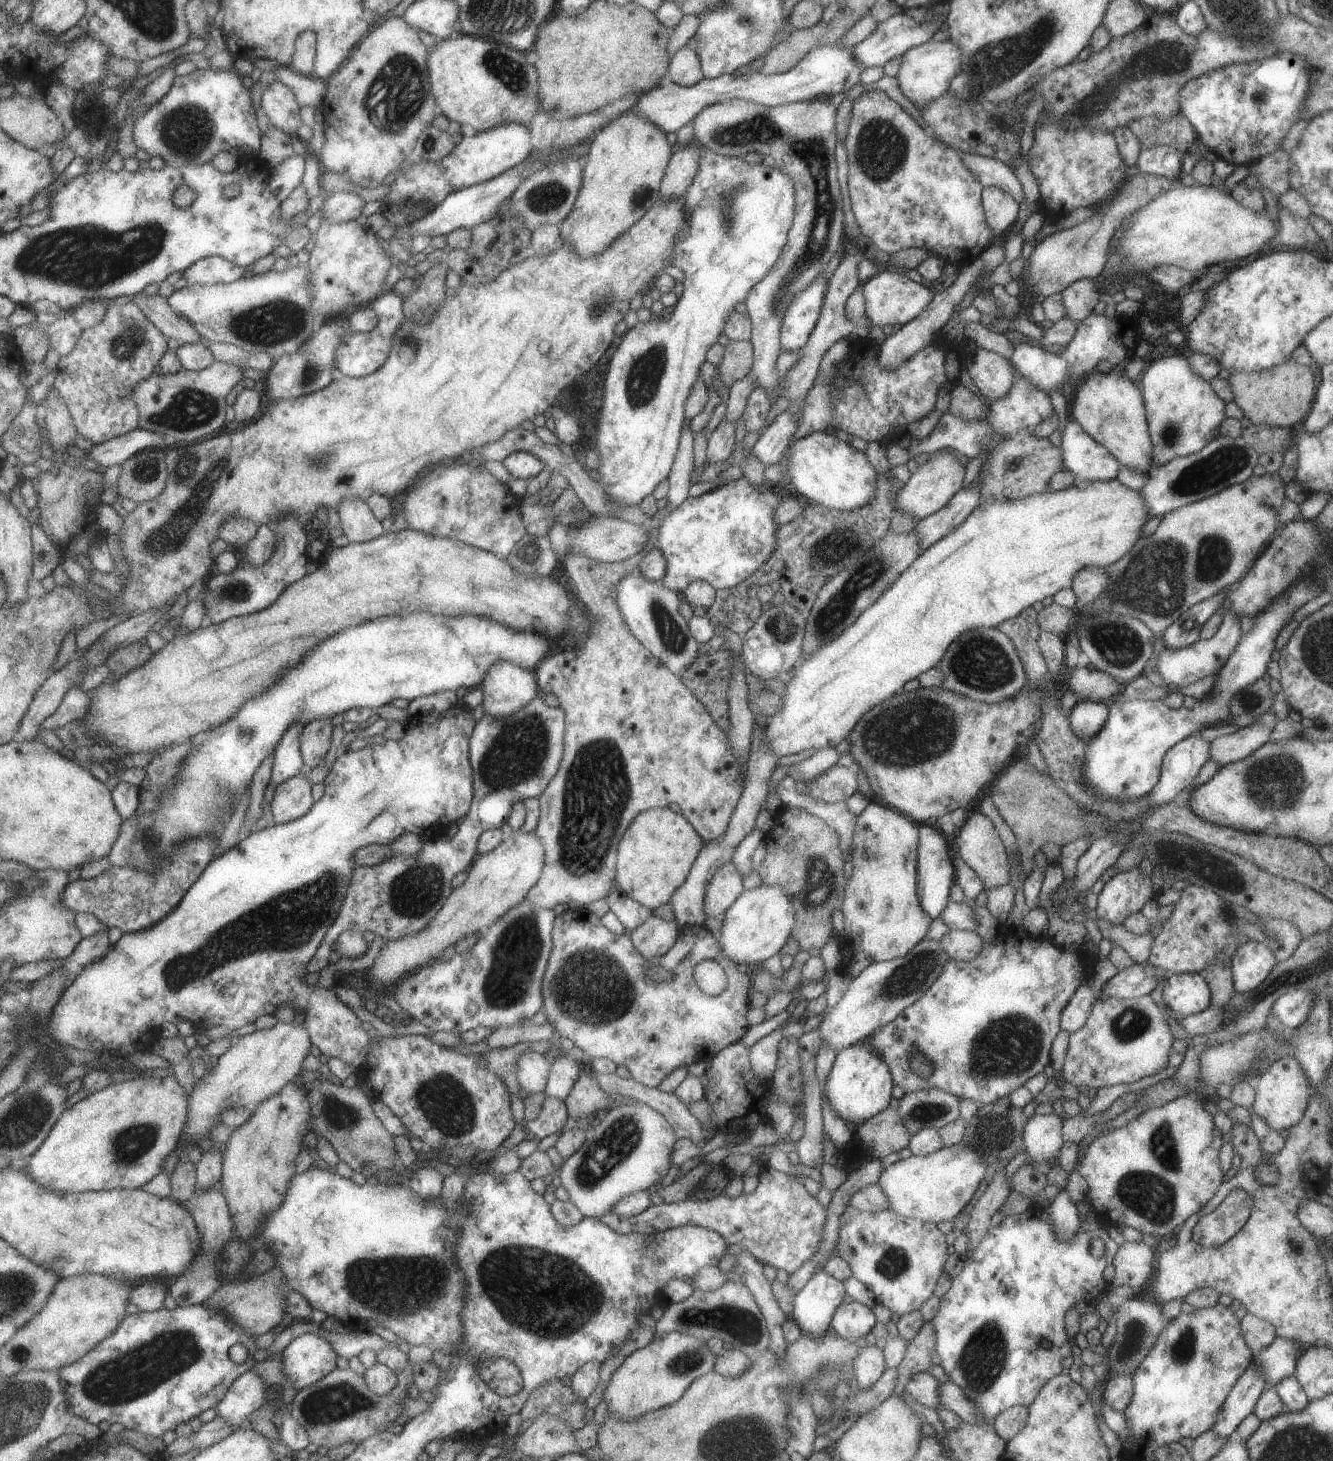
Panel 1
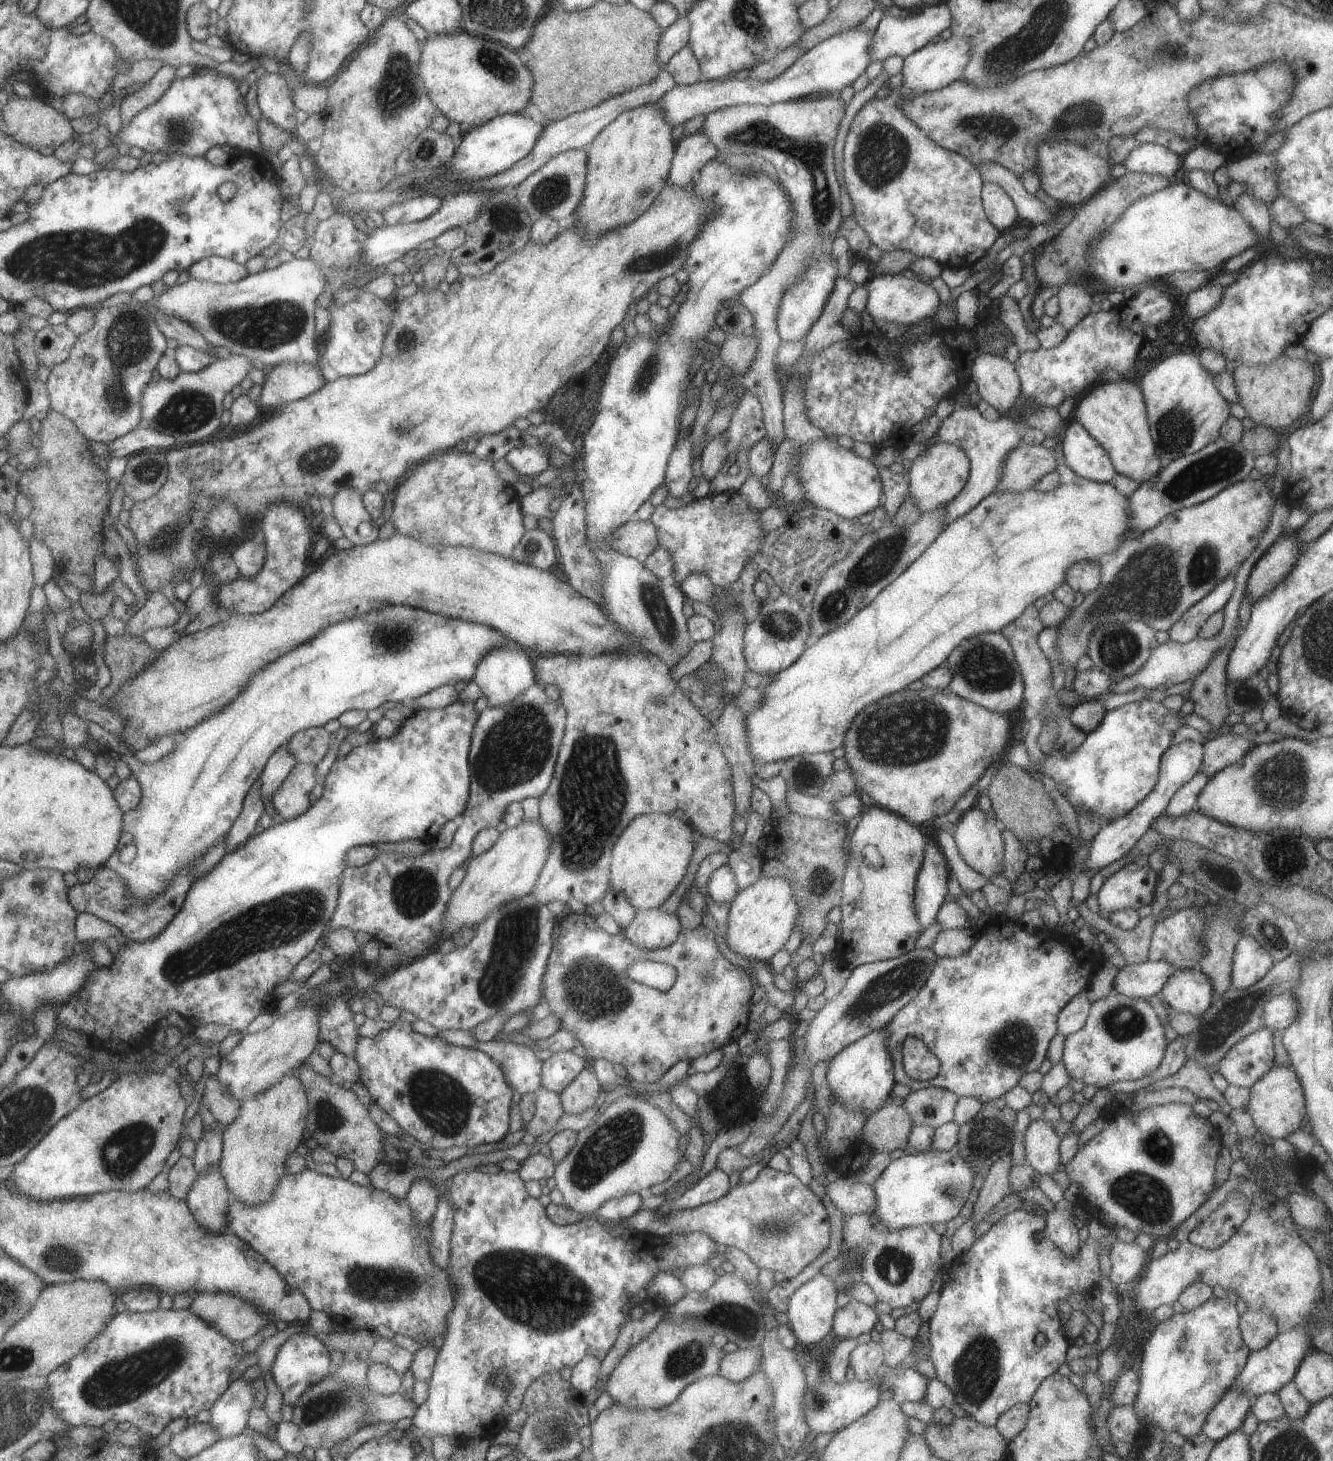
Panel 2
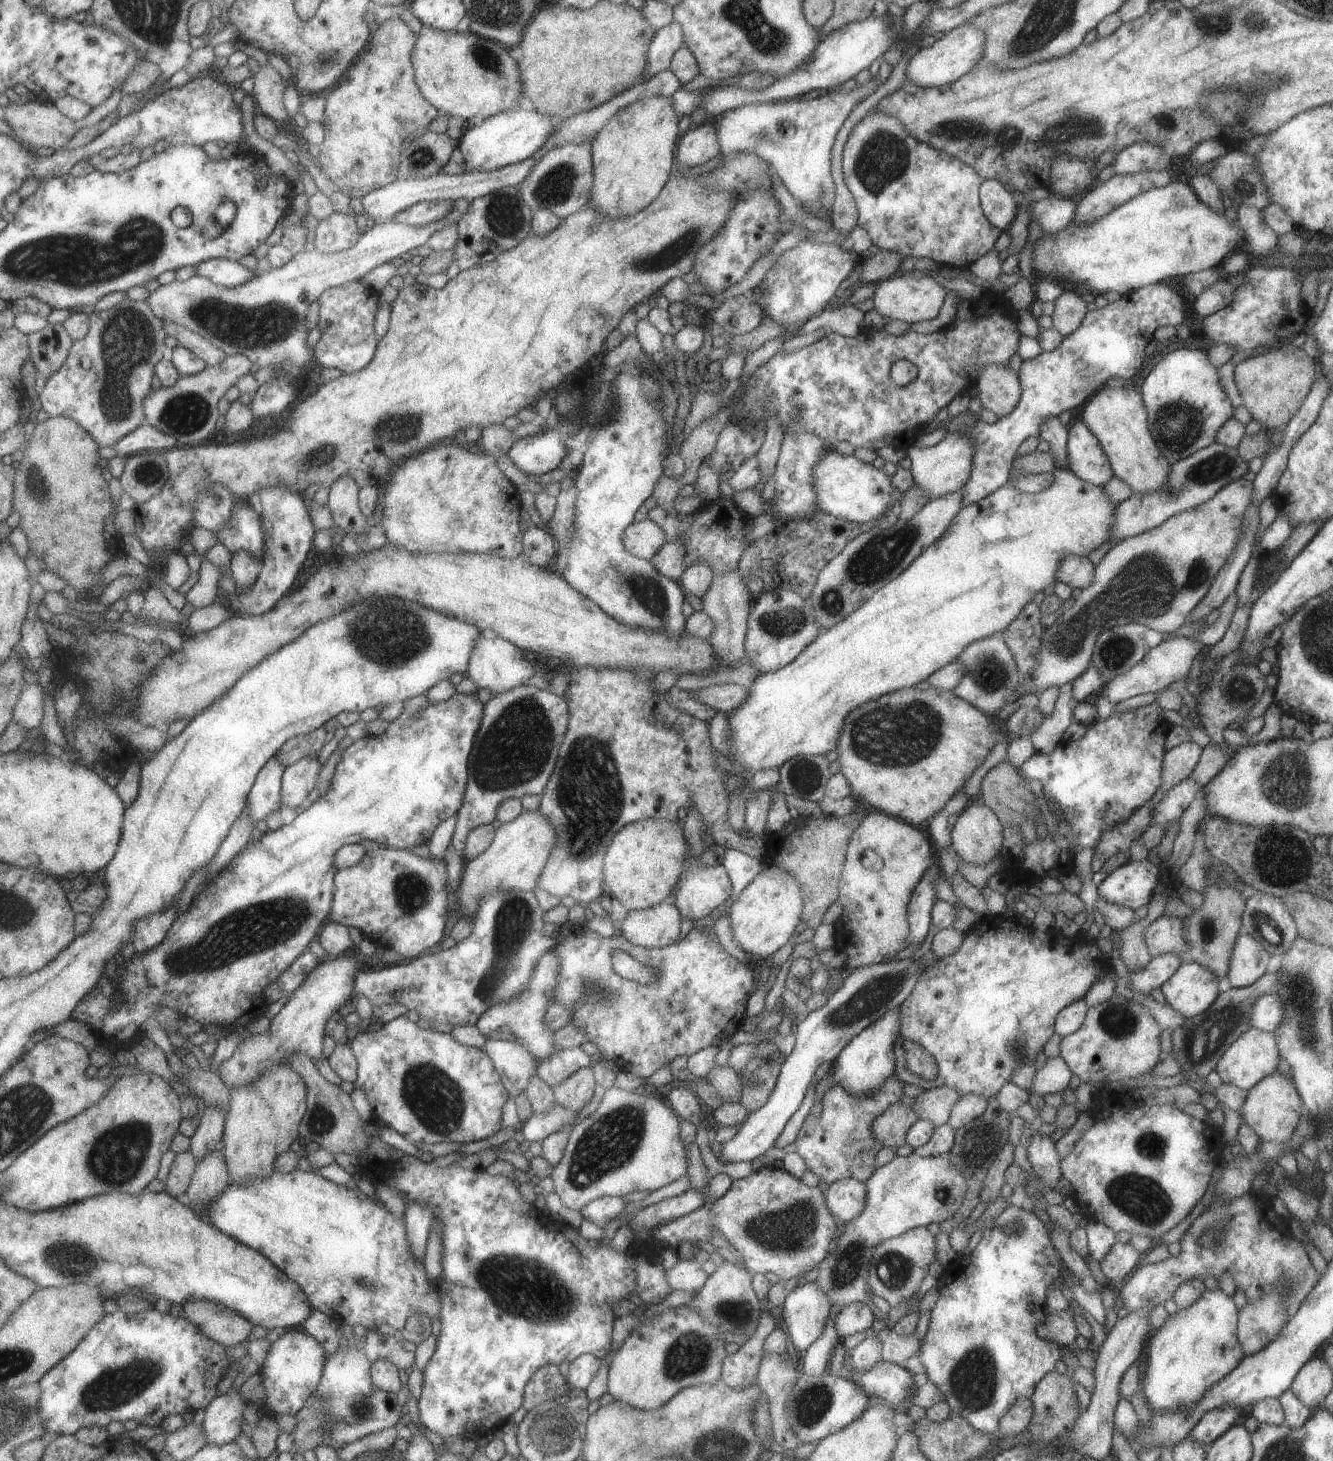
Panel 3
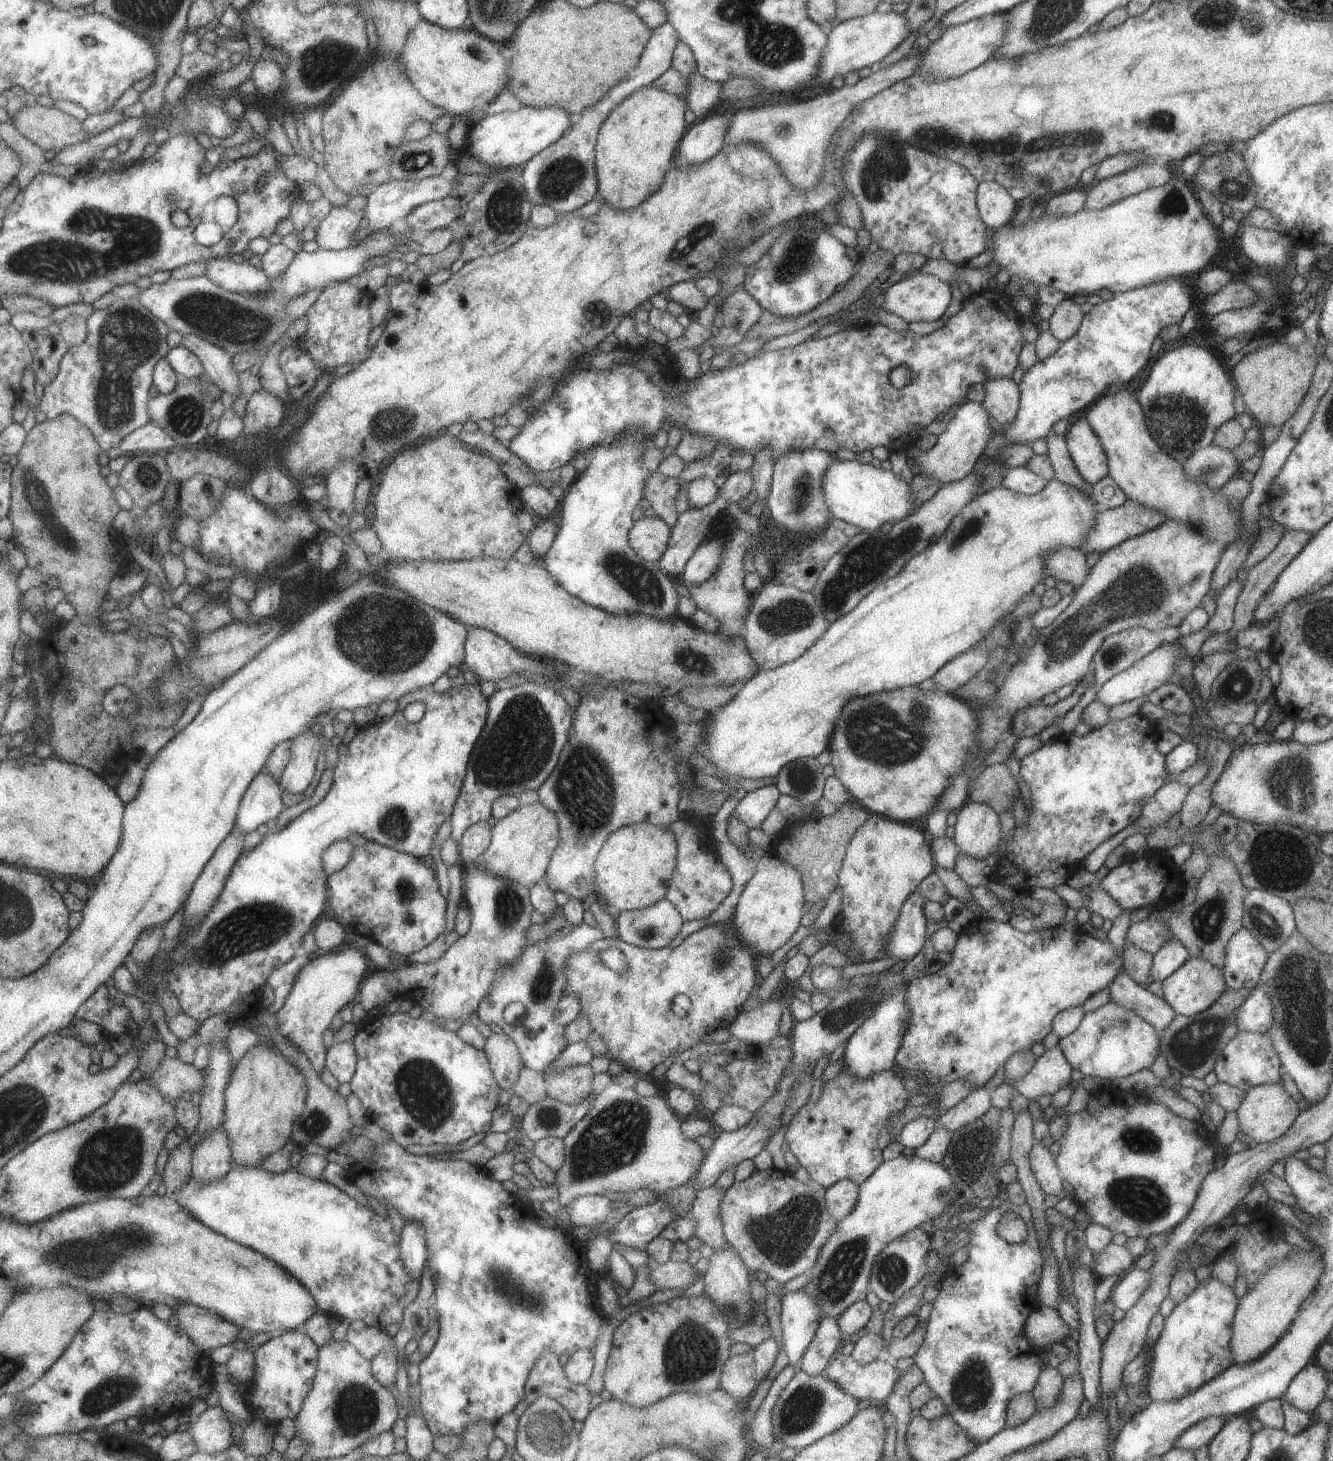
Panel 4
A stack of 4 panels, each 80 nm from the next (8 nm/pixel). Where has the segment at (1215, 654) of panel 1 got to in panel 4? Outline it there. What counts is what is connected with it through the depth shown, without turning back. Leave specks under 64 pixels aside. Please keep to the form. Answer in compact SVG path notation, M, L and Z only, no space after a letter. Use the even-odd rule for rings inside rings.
M1178 640L1170 643L1161 643L1151 652L1143 656L1143 658L1140 658L1137 662L1134 662L1125 670L1122 670L1119 674L1106 680L1095 691L1095 699L1109 708L1110 706L1118 705L1122 702L1146 696L1158 686L1169 682L1171 675L1176 671L1175 662L1183 656L1187 656L1186 650L1179 644Z

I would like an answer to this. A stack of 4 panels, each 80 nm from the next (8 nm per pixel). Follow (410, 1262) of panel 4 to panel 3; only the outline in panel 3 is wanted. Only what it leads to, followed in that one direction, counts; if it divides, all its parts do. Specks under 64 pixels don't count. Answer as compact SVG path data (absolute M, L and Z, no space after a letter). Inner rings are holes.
M419 1202L407 1204L402 1216L405 1236L407 1236L407 1246L409 1246L415 1262L423 1262L433 1216L425 1206L419 1206Z

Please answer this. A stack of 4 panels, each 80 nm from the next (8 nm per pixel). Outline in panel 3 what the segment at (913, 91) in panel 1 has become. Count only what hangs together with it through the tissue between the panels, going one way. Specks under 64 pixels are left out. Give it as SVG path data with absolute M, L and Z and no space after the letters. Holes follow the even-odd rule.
M964 23L949 30L941 40L935 40L929 48L920 48L913 54L905 68L906 80L924 88L949 84L971 71L975 62L981 60L983 50L985 50L985 32L973 24Z

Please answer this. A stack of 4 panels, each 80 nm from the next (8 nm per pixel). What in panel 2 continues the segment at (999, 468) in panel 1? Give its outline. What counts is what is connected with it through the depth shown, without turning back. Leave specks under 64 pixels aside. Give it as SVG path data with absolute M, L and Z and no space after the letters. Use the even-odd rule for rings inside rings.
M1019 442L1003 462L1001 480L997 482L995 491L1024 492L1049 472L1055 469L1054 450L1039 444L1023 444Z

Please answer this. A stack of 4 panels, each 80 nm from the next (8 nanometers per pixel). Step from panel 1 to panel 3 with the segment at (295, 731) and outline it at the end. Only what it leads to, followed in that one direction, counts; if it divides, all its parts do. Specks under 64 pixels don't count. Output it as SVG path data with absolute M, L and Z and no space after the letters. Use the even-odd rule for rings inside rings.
M274 757L259 772L246 807L255 820L255 826L257 822L265 820L269 814L277 813L284 808L282 787L285 770L285 764L279 764L279 758Z

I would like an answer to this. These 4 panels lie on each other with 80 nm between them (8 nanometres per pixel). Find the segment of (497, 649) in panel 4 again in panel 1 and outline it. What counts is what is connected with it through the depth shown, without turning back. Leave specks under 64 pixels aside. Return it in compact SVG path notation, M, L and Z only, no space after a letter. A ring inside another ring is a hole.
M507 660L493 662L487 672L483 672L479 686L484 714L493 718L506 718L513 714L538 692L534 670L521 668Z

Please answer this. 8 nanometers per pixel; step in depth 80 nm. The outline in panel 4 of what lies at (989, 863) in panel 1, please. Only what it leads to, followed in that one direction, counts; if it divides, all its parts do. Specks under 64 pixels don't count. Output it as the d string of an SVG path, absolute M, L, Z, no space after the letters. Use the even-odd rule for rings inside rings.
M967 800L955 813L952 839L959 853L984 859L997 852L1002 833L999 815L990 806Z

